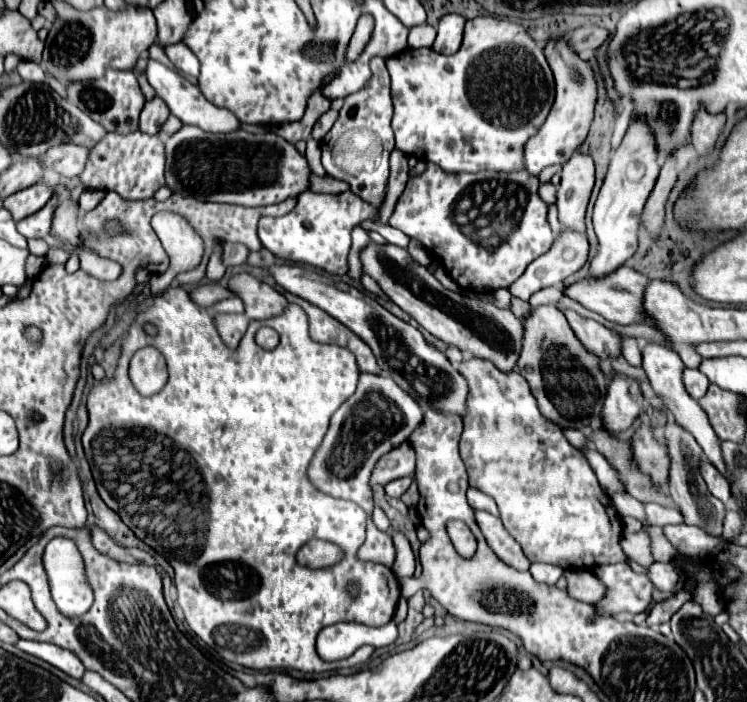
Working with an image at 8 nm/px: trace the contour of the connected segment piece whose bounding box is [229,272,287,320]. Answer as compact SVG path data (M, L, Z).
M247 272L233 274L229 278L229 288L239 288L239 298L245 304L245 316L249 320L275 316L287 302L281 292L277 292L265 282L259 282Z

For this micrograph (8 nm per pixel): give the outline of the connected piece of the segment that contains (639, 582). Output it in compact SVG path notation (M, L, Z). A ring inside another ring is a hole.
M627 562L597 566L593 574L609 588L607 596L597 602L599 612L639 614L649 608L653 584L645 574L633 572Z

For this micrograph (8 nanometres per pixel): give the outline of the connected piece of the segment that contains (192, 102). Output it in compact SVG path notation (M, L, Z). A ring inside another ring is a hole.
M149 60L147 62L147 80L149 84L155 88L155 94L169 106L171 114L175 114L183 124L193 124L199 126L205 132L231 132L239 128L239 120L233 116L233 112L229 112L227 108L219 108L215 104L211 104L197 86L193 86L189 80L185 80L179 72L167 68L165 64L157 62L157 60Z

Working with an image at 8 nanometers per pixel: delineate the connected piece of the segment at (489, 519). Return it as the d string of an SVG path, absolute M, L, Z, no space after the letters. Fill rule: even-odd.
M477 510L475 512L475 520L487 540L487 544L493 548L493 552L509 566L517 568L517 570L529 570L529 560L527 556L521 552L521 546L513 540L513 536L505 530L505 526L501 524L501 520L489 512Z

